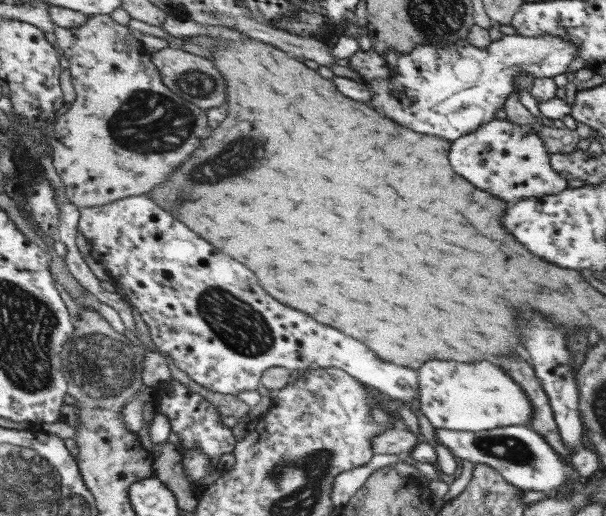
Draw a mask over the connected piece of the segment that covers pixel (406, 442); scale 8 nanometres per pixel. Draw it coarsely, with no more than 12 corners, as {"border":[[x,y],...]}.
{"border":[[404,425],[373,438],[377,454],[411,454],[421,442]]}

